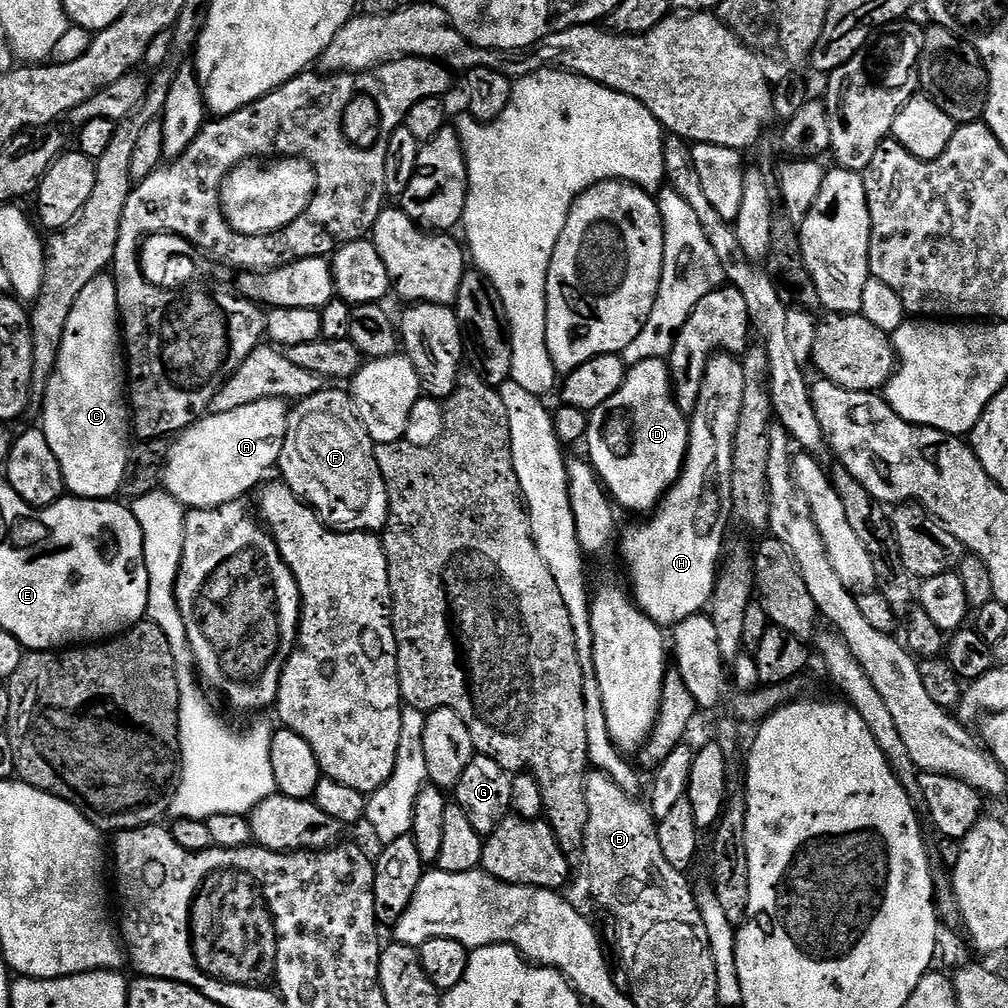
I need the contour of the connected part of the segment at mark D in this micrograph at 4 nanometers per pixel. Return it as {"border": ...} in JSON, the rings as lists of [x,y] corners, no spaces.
{"border":[[[647,360],[631,365],[622,386],[618,386],[618,394],[606,398],[602,406],[590,413],[586,459],[599,476],[609,497],[619,507],[621,504],[632,512],[648,514],[664,499],[665,492],[676,483],[684,468],[684,459],[688,453],[689,423],[689,417],[676,405],[676,398],[672,394],[672,376],[664,360]]]}

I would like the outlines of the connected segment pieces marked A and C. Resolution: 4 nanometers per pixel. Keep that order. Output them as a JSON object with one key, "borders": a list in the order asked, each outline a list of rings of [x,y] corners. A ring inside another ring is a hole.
{"borders":[[[[259,400],[250,406],[238,406],[226,414],[208,414],[184,429],[175,437],[172,449],[167,449],[162,464],[162,488],[183,504],[185,509],[217,508],[235,500],[243,501],[244,495],[253,488],[259,489],[265,483],[268,471],[280,463],[282,446],[288,429],[290,408],[283,400]]],[[[101,274],[78,294],[78,302],[74,302],[74,310],[70,310],[70,318],[66,322],[66,334],[62,338],[62,350],[58,354],[56,373],[48,379],[48,390],[42,397],[44,404],[44,424],[42,430],[46,434],[46,442],[50,442],[50,450],[54,450],[54,458],[62,466],[64,475],[64,487],[71,495],[81,500],[106,500],[115,497],[122,486],[122,474],[126,474],[126,462],[130,451],[127,436],[130,436],[130,400],[126,395],[126,356],[122,351],[122,325],[120,322],[120,311],[116,301],[116,283],[112,281],[111,275]]]]}

